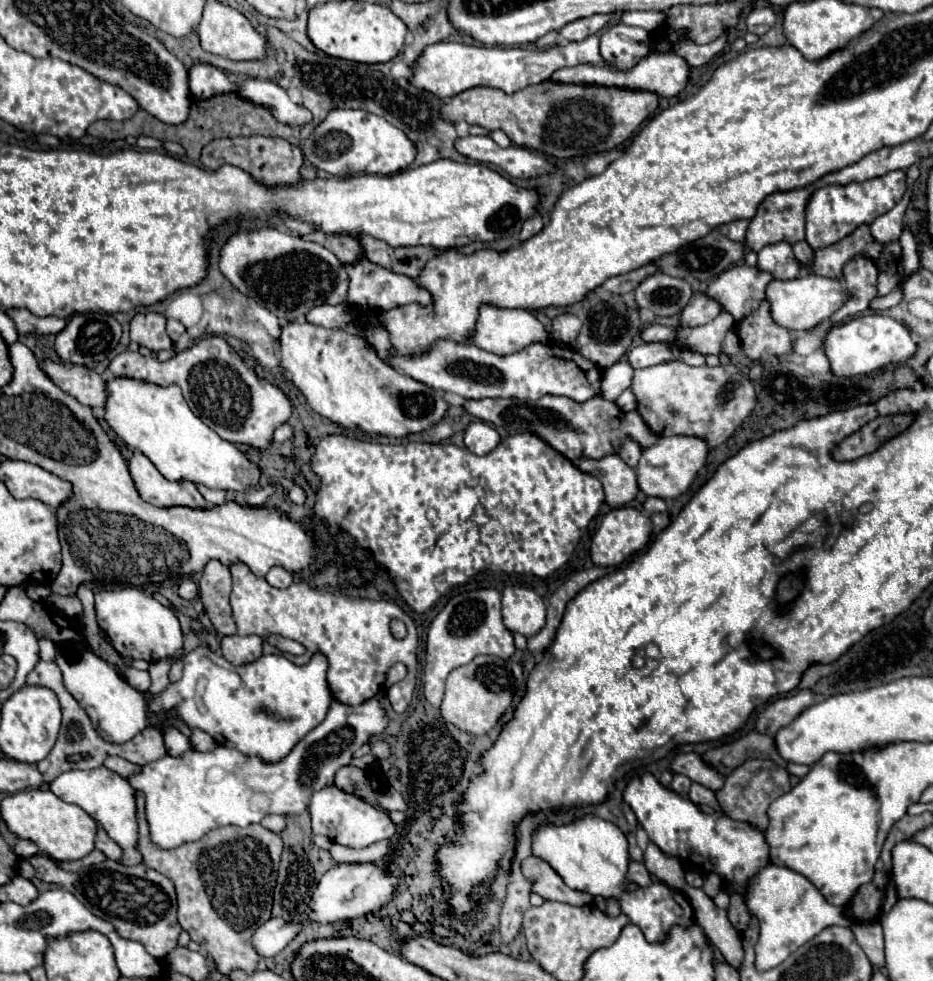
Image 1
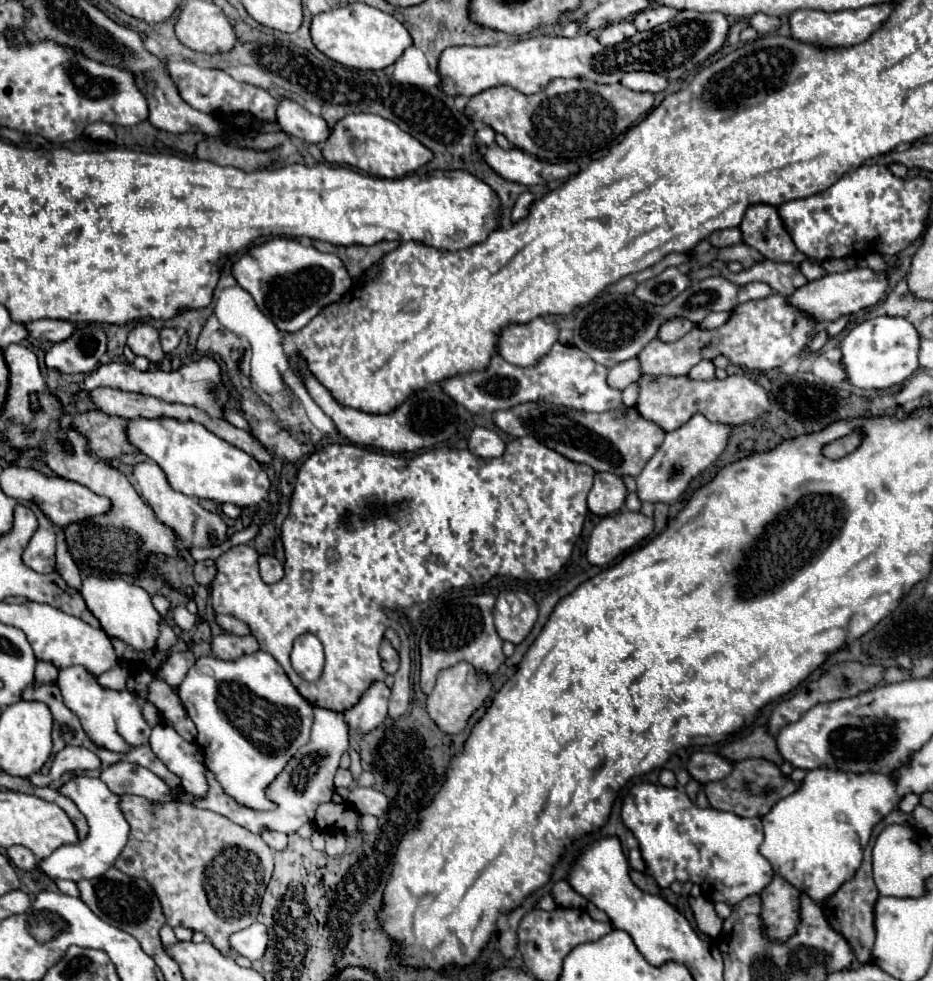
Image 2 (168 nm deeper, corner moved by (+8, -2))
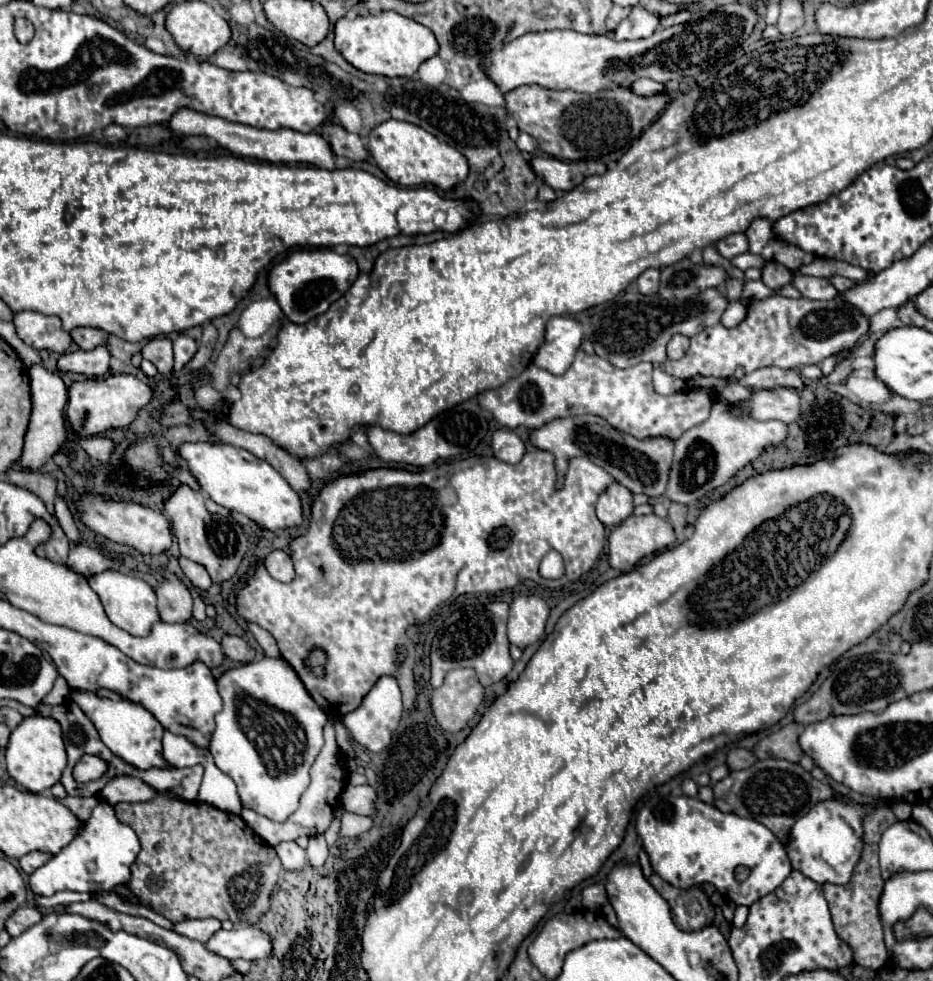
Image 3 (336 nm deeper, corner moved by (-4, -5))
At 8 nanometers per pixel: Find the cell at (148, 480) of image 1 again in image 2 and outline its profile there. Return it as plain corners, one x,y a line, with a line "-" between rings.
138,458
138,462
134,464
134,484
144,502
154,510
156,518
166,526
174,528
176,536
182,540
184,546
216,546
226,540
228,526
224,524
224,520
218,514
204,510
198,504
198,498
190,498
182,492
172,490
168,486
168,480
164,478
164,472
160,470
160,466
156,466
156,462
148,458

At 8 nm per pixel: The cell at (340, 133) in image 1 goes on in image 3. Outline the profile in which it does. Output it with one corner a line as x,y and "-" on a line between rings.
384,121
368,135
368,151
378,163
378,167
398,185
420,187
436,185
442,191
452,191
460,181
468,177
466,157
448,143
438,141
432,133
420,129
418,125
406,121

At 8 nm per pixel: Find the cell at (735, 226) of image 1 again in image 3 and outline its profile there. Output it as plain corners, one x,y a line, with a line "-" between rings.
732,233
732,235
724,237
724,239
720,239
716,243
716,249
720,251
722,257
732,259
732,257
742,255
742,253
748,251
748,239
744,237
744,233

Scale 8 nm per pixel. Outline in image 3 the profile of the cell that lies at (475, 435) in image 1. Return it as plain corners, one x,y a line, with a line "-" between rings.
498,429
492,435
492,451
494,451
494,457
498,457
500,461
518,463
526,453
526,445
514,431

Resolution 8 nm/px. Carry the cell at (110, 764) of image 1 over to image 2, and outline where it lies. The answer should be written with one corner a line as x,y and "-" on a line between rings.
116,762
102,770
100,778
108,784
108,788
116,794
136,794
154,802
168,802
172,800
170,788
148,768
130,764
130,762

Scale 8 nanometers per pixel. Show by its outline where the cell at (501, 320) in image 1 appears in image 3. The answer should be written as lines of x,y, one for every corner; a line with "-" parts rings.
552,317
546,327
546,341
538,349
534,363
554,375
562,375
574,361
584,339
582,323
572,317

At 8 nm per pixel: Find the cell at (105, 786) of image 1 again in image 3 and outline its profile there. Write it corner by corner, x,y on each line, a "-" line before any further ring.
100,801
92,811
92,817
80,825
78,835
58,853
52,855
48,863
38,867
28,885
36,895
54,895
58,891
114,891
118,885
126,885
130,881
130,865
140,853
140,841
132,827
120,823
114,815
112,805

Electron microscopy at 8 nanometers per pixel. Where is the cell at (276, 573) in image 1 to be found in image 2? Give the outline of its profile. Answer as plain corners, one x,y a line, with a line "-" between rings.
262,554
260,556
260,576
266,584
276,584
276,582
282,580
284,568
276,560
276,556
272,556
272,554

